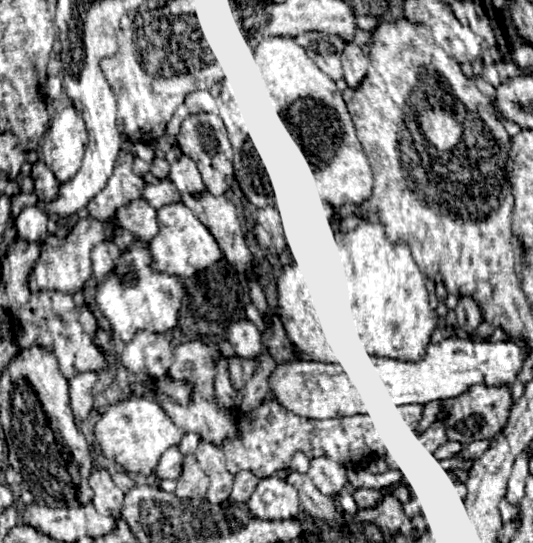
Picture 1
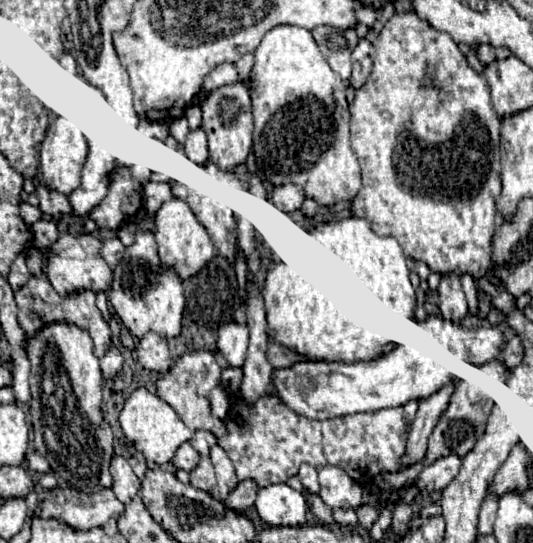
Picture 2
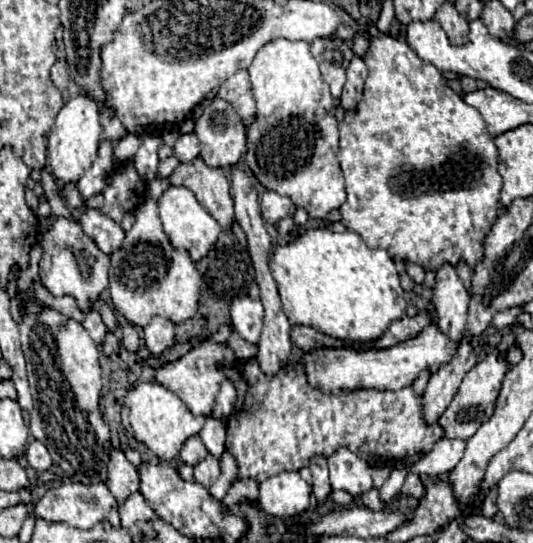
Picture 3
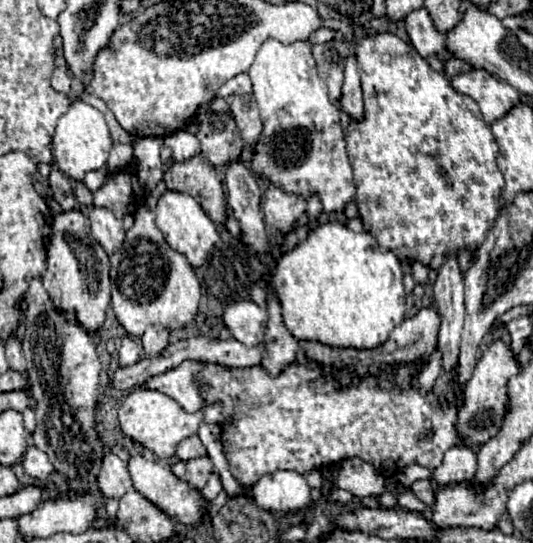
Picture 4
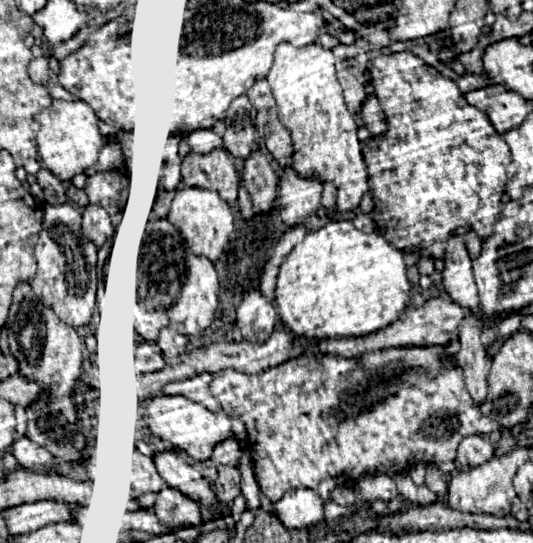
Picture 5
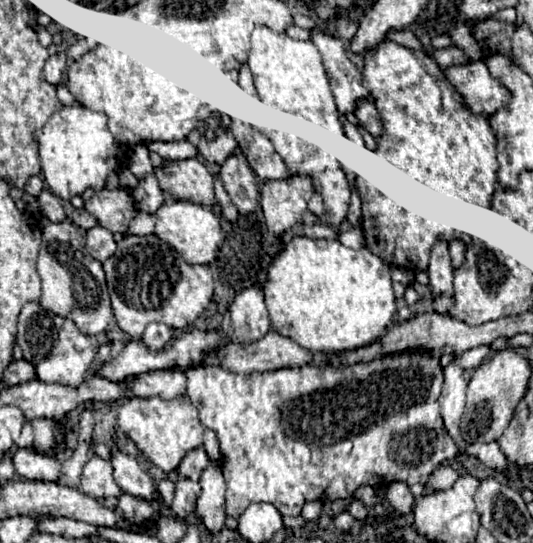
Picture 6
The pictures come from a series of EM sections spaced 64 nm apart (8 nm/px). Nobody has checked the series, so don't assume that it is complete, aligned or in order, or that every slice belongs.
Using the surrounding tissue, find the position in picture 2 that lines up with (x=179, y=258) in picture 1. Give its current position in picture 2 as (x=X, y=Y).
(x=176, y=260)

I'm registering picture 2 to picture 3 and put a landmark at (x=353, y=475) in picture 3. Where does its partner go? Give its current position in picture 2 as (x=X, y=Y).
(x=345, y=493)

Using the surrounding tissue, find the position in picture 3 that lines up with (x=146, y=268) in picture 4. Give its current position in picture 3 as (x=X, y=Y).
(x=147, y=262)

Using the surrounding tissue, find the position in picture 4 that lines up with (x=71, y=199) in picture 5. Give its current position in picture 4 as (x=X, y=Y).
(x=80, y=202)

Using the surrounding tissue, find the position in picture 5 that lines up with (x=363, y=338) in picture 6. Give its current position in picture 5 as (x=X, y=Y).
(x=371, y=323)

